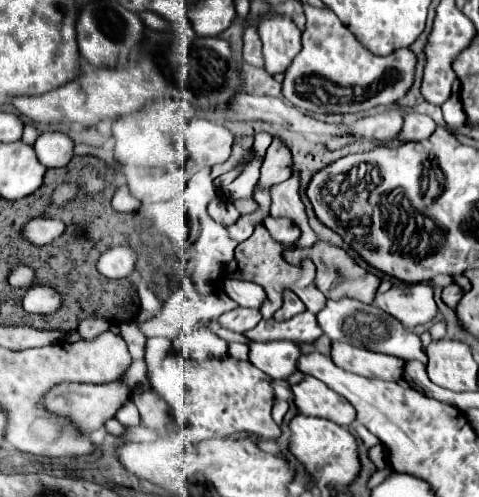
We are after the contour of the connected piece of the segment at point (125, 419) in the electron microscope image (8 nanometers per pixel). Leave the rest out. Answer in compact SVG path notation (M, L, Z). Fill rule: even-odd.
M127 400L115 414L115 418L125 424L125 426L139 426L139 418L137 418L137 408L133 404L133 400Z

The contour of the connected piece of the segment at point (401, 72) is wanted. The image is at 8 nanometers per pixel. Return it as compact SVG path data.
M305 4L305 16L307 26L301 34L301 52L285 70L283 96L287 102L309 112L363 112L379 104L391 106L407 94L415 70L415 56L407 48L389 56L375 56L353 38L351 30L331 10Z

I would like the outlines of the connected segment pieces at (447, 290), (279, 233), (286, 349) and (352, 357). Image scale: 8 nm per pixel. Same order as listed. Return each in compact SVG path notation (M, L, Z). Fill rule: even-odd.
M449 284L449 286L443 288L443 302L445 302L449 308L453 308L453 310L455 310L455 306L459 304L461 296L463 296L463 290L461 290L459 284Z
M267 218L265 228L273 236L273 240L291 246L299 238L299 228L289 218Z
M249 342L249 362L277 380L283 380L297 370L295 364L299 354L301 352L295 342Z
M333 342L331 344L331 360L353 374L367 376L367 378L379 378L379 380L401 380L403 360L393 358L387 354L377 354L371 350L363 350L345 342Z

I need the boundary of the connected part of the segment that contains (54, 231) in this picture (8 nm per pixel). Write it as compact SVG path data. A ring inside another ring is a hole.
M34 218L27 222L22 230L23 237L36 246L49 244L65 232L67 226L63 222L49 218Z

